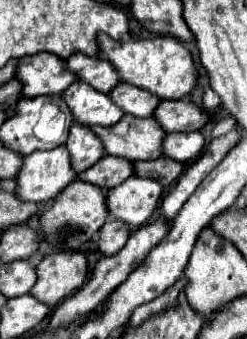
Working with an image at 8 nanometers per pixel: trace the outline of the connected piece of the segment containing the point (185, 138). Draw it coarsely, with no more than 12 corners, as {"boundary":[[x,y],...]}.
{"boundary":[[200,132],[166,134],[162,154],[186,162],[200,156]]}

